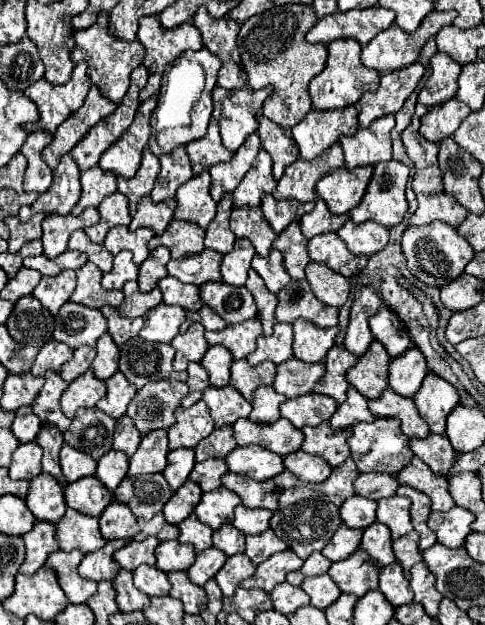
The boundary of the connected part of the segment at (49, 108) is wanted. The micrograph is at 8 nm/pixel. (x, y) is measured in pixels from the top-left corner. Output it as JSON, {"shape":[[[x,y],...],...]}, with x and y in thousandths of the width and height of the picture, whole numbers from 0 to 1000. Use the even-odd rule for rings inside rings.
{"shape":[[[159,101],[151,123],[134,136],[105,136],[97,126],[68,133],[47,149],[76,168],[85,190],[76,197],[60,197],[52,210],[64,213],[85,206],[113,213],[118,203],[171,168],[188,139],[192,133],[179,120],[179,101]]]}

